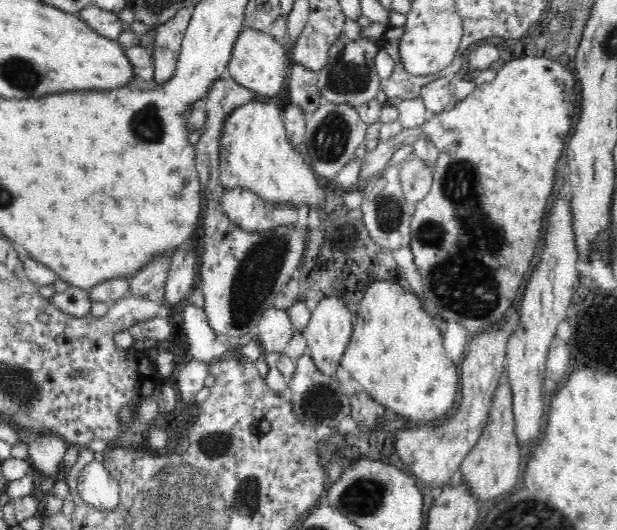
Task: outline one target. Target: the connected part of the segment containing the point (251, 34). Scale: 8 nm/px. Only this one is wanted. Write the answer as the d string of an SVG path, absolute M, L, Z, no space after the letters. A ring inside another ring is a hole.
M247 26L239 33L239 37L233 45L231 59L227 63L227 71L239 82L256 93L256 97L271 99L277 96L286 79L287 67L292 61L287 59L285 47L269 31L258 31L254 27Z

